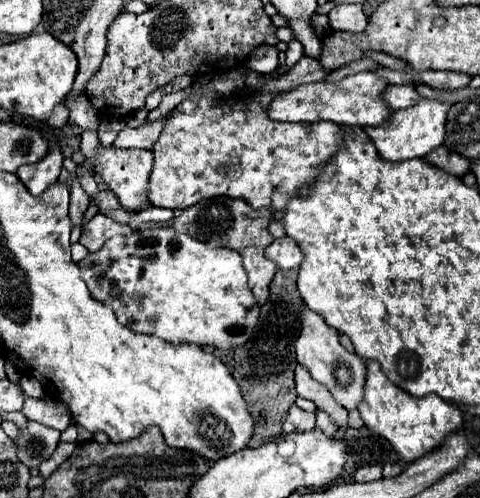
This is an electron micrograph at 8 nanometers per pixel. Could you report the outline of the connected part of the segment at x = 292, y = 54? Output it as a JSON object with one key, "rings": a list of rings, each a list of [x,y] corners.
{"rings":[[[291,40],[291,42],[289,42],[289,48],[287,48],[287,62],[285,62],[285,66],[287,66],[287,68],[293,68],[303,56],[305,56],[305,50],[303,50],[301,42]]]}

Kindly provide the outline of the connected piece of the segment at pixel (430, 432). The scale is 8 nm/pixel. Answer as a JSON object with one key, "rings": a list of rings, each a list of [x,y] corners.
{"rings":[[[365,360],[367,366],[367,382],[365,382],[365,396],[359,402],[357,410],[361,412],[363,422],[379,436],[387,438],[391,446],[397,450],[401,460],[413,462],[433,448],[441,446],[443,440],[463,426],[463,412],[441,400],[441,398],[415,398],[397,384],[393,384],[381,370],[381,364],[375,360]]]}

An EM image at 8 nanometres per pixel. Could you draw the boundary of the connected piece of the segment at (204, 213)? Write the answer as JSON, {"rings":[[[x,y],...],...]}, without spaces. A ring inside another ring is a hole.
{"rings":[[[211,198],[211,200],[201,200],[191,208],[185,208],[179,216],[173,218],[171,226],[177,232],[185,232],[189,236],[193,236],[195,240],[201,240],[205,244],[211,246],[225,246],[231,250],[237,250],[243,258],[243,268],[249,276],[249,288],[253,292],[253,298],[257,300],[259,306],[265,304],[267,296],[269,296],[269,284],[273,280],[275,274],[275,264],[271,260],[267,260],[265,248],[273,242],[271,234],[267,232],[269,222],[273,220],[273,210],[253,210],[249,208],[249,204],[241,198],[233,200],[233,198]]]}

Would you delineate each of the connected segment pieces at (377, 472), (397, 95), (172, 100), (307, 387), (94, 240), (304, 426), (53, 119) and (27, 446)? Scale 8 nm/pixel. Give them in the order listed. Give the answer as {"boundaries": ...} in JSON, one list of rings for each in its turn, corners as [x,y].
{"boundaries":[[[[363,466],[355,472],[355,482],[371,482],[381,478],[381,466]]],[[[409,84],[405,86],[387,86],[381,92],[381,102],[387,104],[389,108],[409,108],[419,100],[419,94],[415,88]]],[[[181,90],[181,92],[173,92],[173,94],[165,94],[163,96],[163,102],[155,108],[155,110],[151,110],[149,112],[149,116],[147,116],[147,122],[155,122],[157,118],[161,118],[163,114],[167,114],[169,110],[173,110],[179,102],[183,102],[187,98],[187,90]]],[[[297,364],[295,368],[295,384],[297,384],[297,394],[301,398],[307,398],[307,400],[313,400],[317,404],[317,408],[329,412],[331,420],[337,422],[337,426],[347,426],[347,410],[341,408],[333,396],[329,394],[329,390],[311,378],[309,370],[305,370],[305,366]]],[[[95,214],[91,218],[91,222],[87,222],[83,226],[83,234],[79,238],[79,242],[89,250],[89,252],[97,252],[105,240],[109,240],[115,234],[129,234],[133,232],[127,224],[119,224],[115,220],[111,220],[105,214]]],[[[291,406],[289,416],[283,424],[283,432],[295,432],[295,430],[303,432],[303,430],[311,430],[311,428],[315,428],[315,414],[305,412],[297,406]]],[[[57,104],[57,108],[53,108],[53,116],[49,116],[49,124],[51,126],[65,126],[69,120],[69,110],[65,104]]],[[[29,420],[25,428],[19,430],[19,436],[15,438],[17,456],[29,468],[37,468],[43,460],[47,460],[55,452],[57,444],[61,442],[59,438],[61,438],[59,430]]]]}

